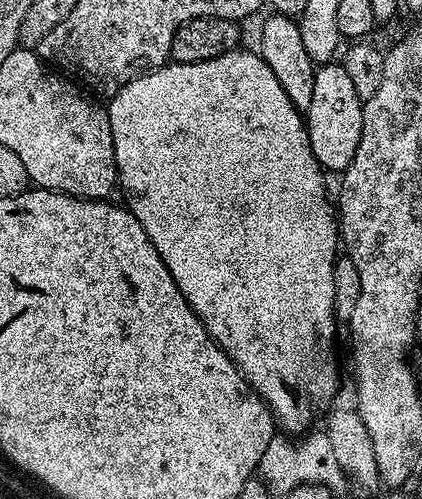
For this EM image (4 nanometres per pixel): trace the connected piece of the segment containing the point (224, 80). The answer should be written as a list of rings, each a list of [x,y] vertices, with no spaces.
[[[241,51],[219,54],[218,57],[195,61],[194,64],[169,62],[164,68],[144,72],[112,96],[108,101],[107,111],[113,135],[117,178],[129,211],[139,222],[139,226],[147,230],[147,238],[151,238],[151,242],[159,250],[159,258],[163,258],[175,286],[181,290],[193,313],[201,319],[209,337],[216,340],[217,345],[229,355],[246,382],[273,411],[276,423],[280,427],[282,424],[286,433],[297,434],[302,431],[301,420],[305,424],[311,423],[320,414],[321,408],[330,407],[328,404],[337,392],[337,360],[333,357],[333,339],[337,336],[339,321],[333,313],[333,267],[339,259],[339,220],[335,215],[331,196],[325,193],[327,176],[311,150],[304,115],[293,105],[291,98],[287,98],[287,90],[279,86],[265,59],[256,51]]]

